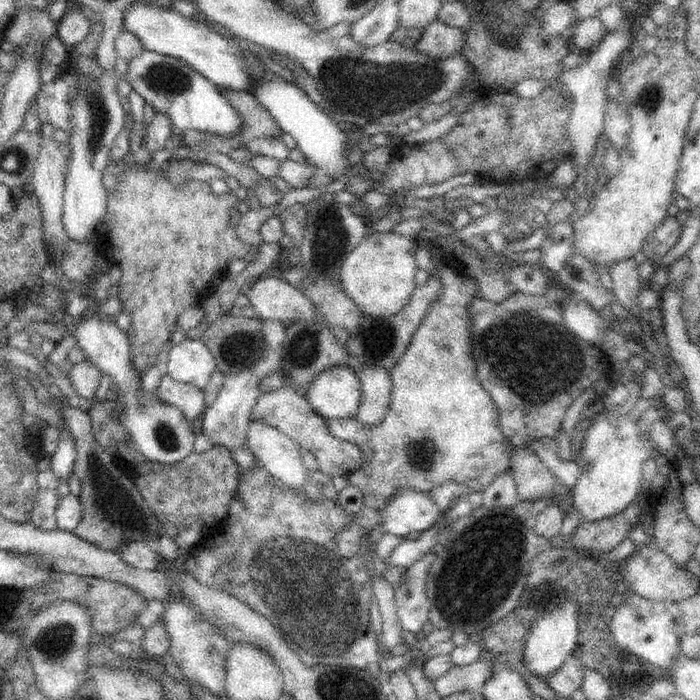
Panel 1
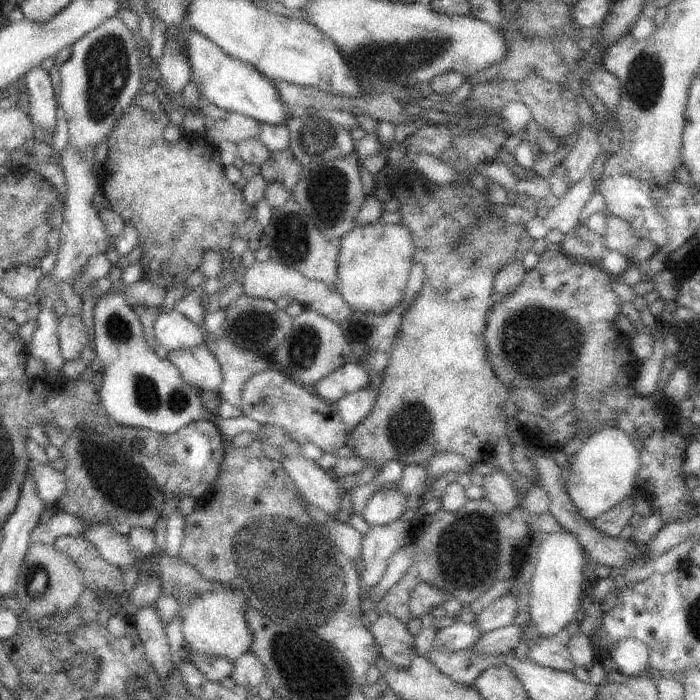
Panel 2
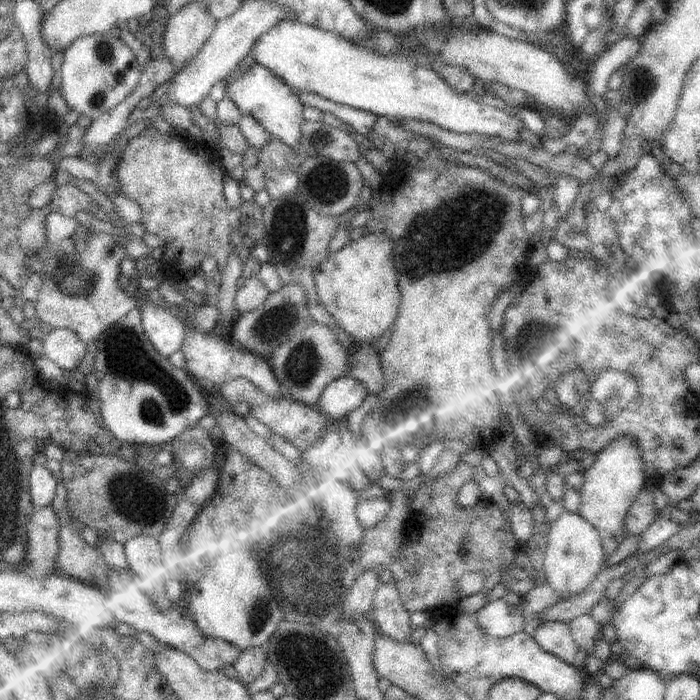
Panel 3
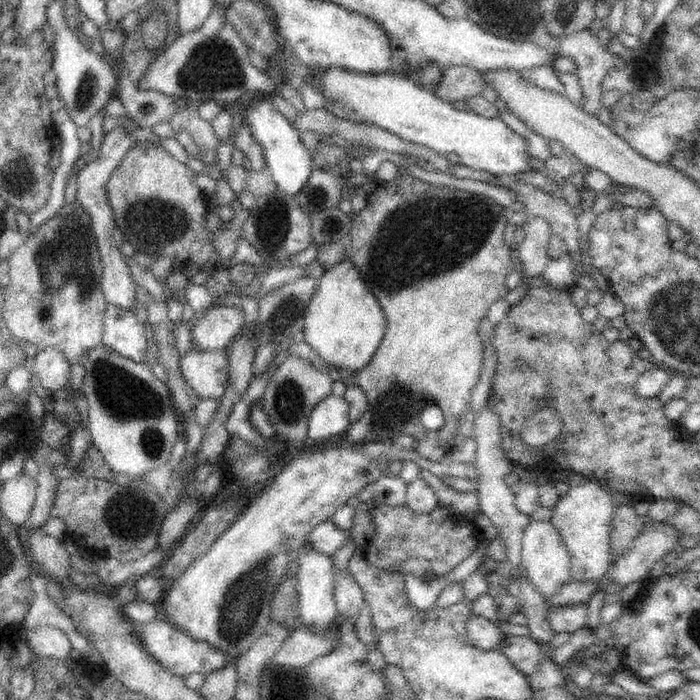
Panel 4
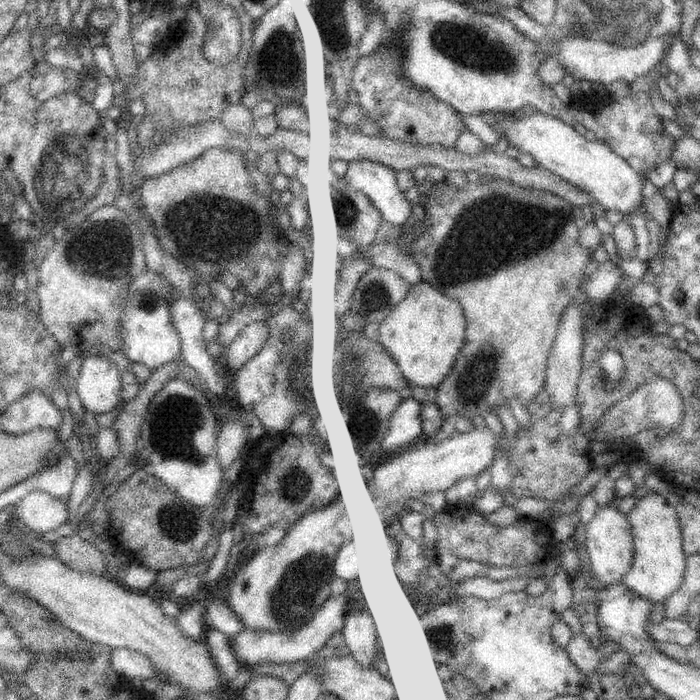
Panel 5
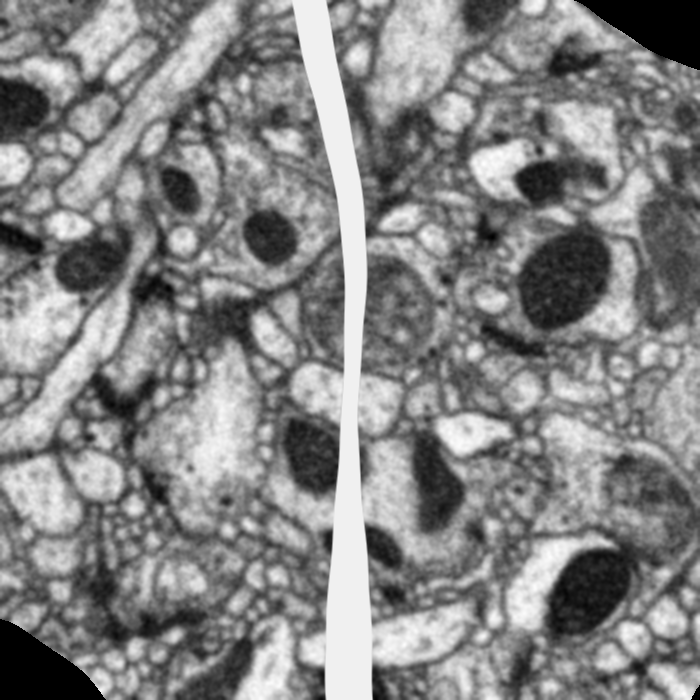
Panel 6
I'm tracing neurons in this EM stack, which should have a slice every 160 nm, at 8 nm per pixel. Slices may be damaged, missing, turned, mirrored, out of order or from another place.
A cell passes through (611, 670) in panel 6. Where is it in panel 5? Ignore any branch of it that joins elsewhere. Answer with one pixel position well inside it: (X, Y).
(542, 8)

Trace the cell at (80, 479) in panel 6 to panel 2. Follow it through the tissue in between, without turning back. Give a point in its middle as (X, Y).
(557, 590)

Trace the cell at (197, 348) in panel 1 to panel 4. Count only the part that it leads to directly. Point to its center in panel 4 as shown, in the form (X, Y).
(125, 333)

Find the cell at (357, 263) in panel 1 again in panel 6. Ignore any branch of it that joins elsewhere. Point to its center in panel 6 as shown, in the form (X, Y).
(371, 404)

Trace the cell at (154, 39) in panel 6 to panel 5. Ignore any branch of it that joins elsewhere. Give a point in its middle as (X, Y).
(126, 663)

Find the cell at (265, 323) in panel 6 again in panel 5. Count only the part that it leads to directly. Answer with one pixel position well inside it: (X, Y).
(406, 424)

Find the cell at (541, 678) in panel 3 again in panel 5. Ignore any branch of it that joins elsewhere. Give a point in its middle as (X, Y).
(507, 646)

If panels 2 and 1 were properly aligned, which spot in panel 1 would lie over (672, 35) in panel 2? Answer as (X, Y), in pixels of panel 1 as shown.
(681, 44)

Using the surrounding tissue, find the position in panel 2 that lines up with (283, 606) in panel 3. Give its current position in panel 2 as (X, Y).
(278, 609)

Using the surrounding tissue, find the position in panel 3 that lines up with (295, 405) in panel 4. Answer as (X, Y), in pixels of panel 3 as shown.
(316, 391)

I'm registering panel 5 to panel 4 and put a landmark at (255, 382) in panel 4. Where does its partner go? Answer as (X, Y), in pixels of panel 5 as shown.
(302, 387)

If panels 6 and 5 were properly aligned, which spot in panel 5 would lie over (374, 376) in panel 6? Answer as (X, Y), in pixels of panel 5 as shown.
(407, 341)

